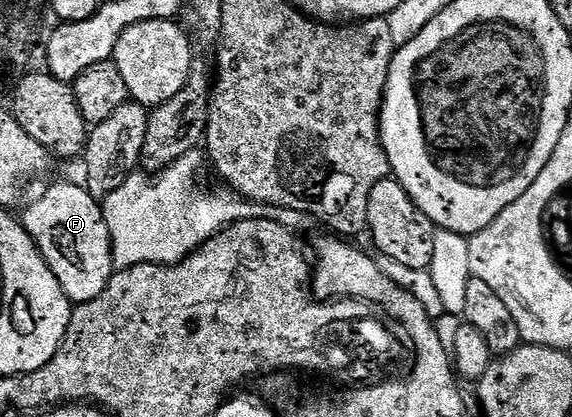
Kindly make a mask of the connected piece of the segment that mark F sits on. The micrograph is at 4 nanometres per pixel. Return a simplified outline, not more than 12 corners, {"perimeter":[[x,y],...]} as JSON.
{"perimeter":[[53,184],[23,215],[74,305],[112,278],[113,239],[89,189]]}

